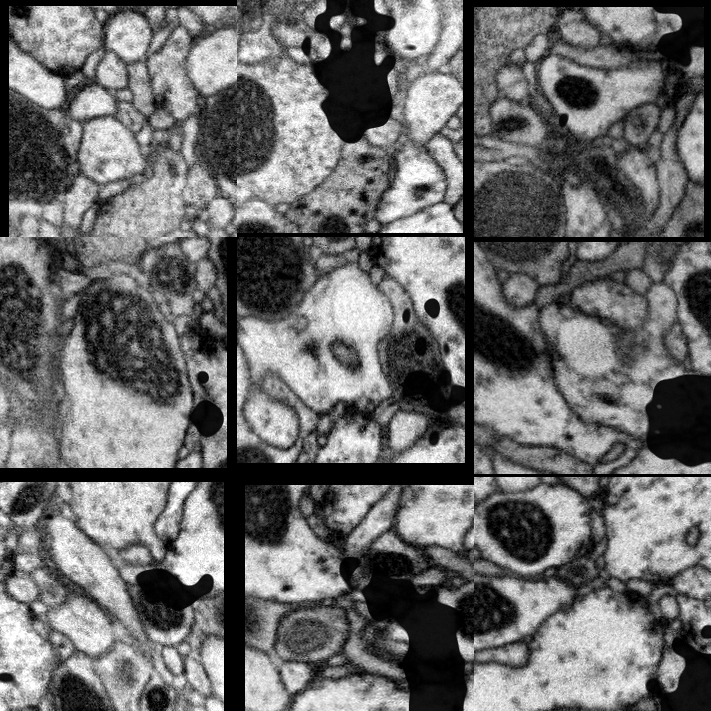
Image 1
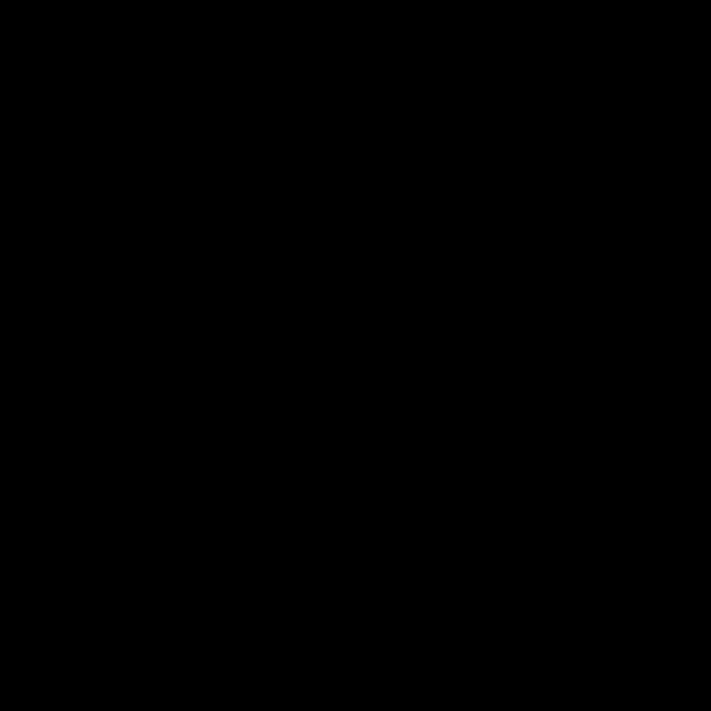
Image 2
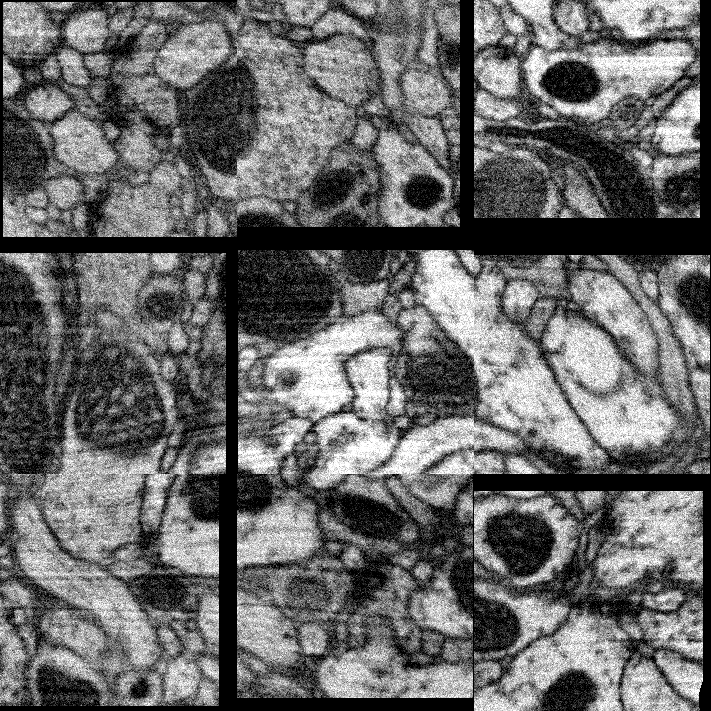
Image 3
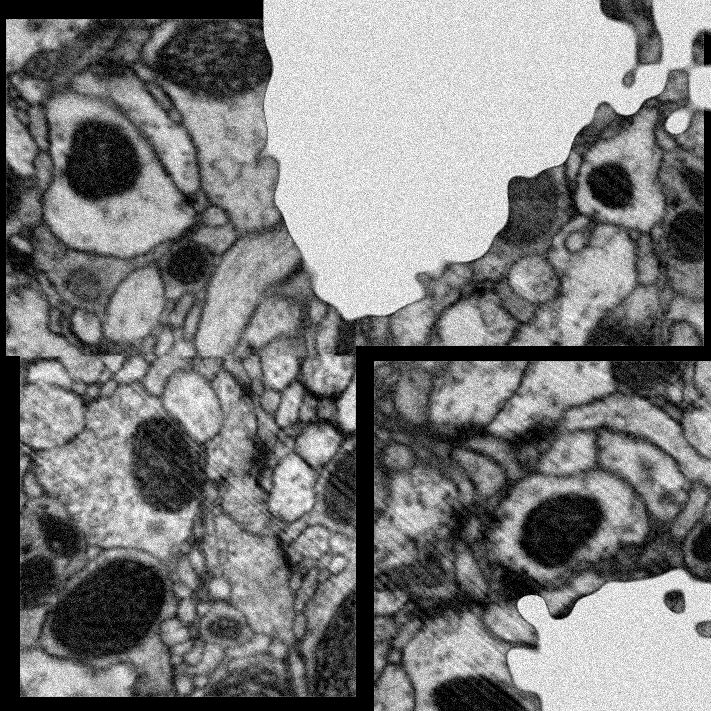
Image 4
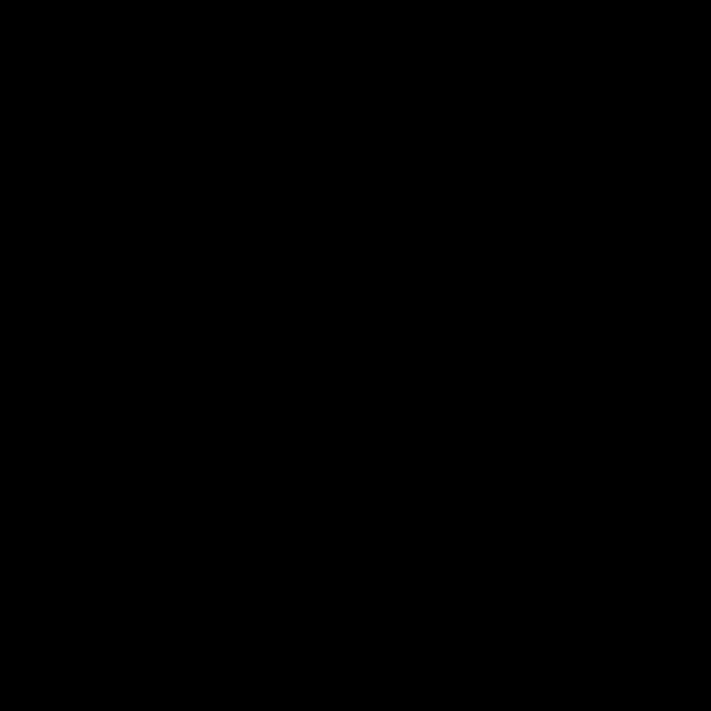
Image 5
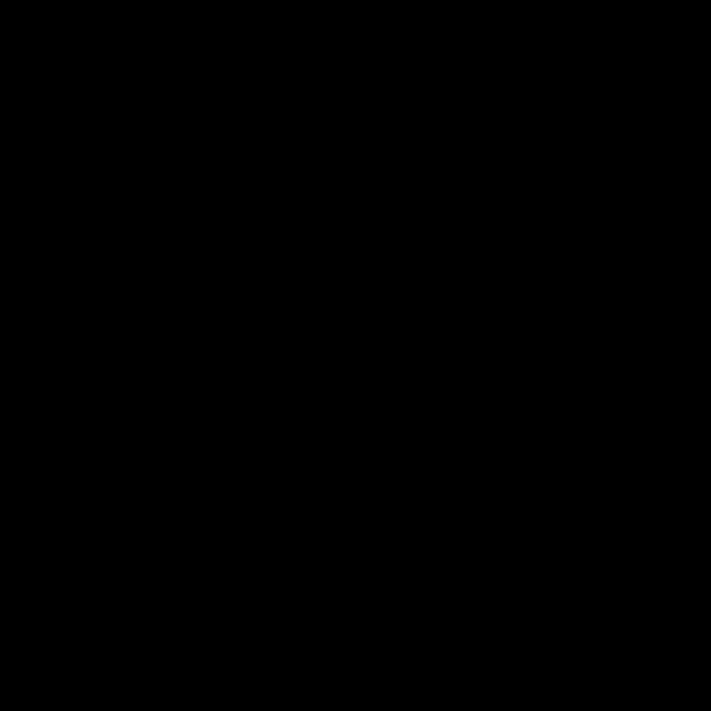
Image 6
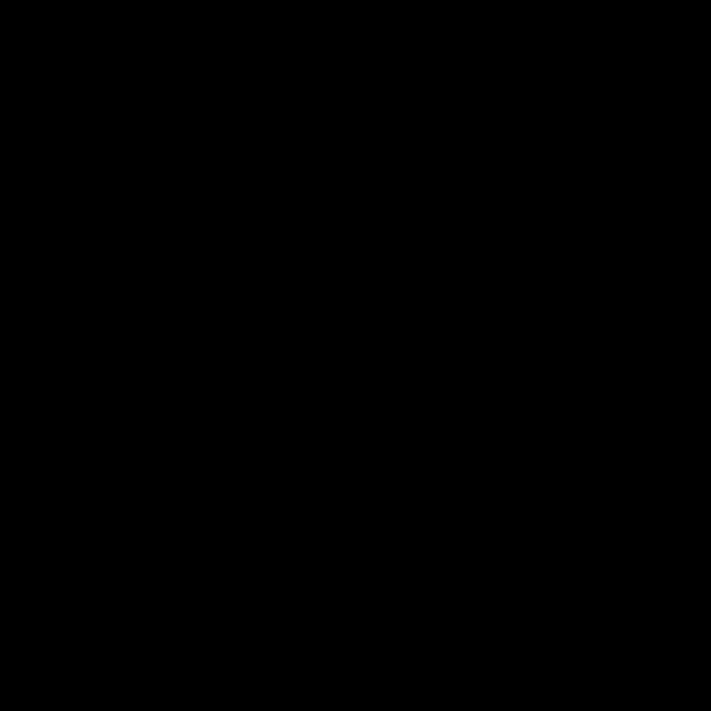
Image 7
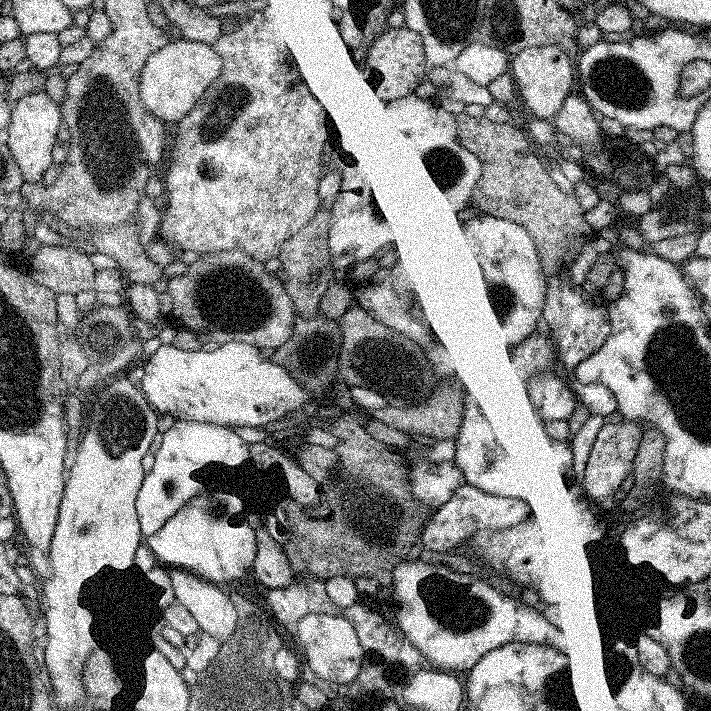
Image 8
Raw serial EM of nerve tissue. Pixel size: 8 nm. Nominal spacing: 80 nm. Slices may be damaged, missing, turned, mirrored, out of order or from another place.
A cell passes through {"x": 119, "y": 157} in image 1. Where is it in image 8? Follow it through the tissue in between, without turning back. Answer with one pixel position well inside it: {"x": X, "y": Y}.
{"x": 34, "y": 124}

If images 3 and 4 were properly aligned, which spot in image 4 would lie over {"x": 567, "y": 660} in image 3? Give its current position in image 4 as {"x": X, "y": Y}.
{"x": 481, "y": 667}

